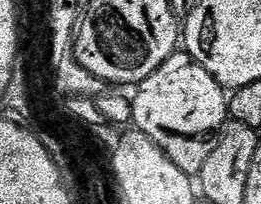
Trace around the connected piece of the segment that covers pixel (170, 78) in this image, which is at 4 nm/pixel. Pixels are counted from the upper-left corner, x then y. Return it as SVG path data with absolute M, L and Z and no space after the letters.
M185 50L175 51L159 66L154 73L148 78L144 78L133 89L132 95L131 118L132 124L139 132L143 132L164 155L169 158L180 170L184 170L186 175L194 178L197 177L198 171L204 166L208 154L212 154L214 149L214 139L222 130L222 125L228 119L228 92L221 84L204 70L204 66L197 64L190 57L190 53Z

